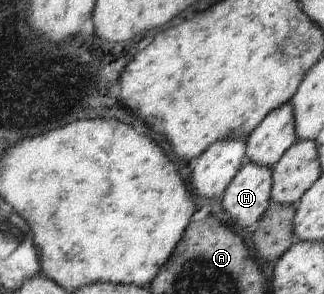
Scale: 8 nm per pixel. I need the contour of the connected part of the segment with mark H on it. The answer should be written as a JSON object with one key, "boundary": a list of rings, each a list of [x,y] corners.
{"boundary":[[[247,161],[224,190],[221,206],[240,227],[254,227],[271,202],[273,168]]]}

